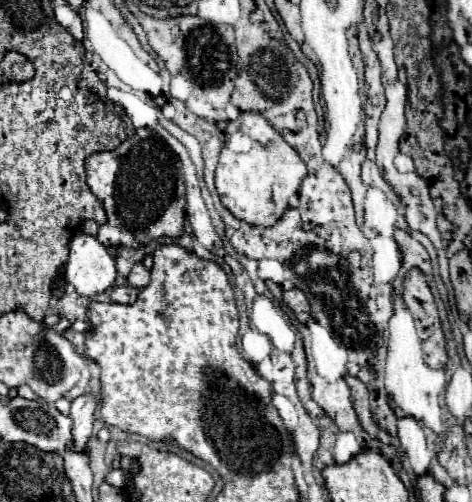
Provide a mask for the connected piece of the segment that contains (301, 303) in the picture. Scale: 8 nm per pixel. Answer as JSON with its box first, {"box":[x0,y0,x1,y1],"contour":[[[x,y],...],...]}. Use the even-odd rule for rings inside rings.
{"box":[284,288,310,324],"contour":[[[298,288],[286,290],[284,292],[284,302],[288,304],[288,308],[296,314],[296,318],[302,324],[310,318],[310,304],[308,304],[308,298],[302,294],[302,290],[298,290]]]}

